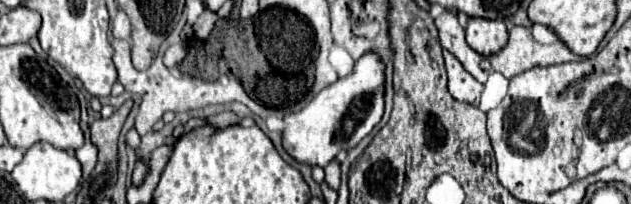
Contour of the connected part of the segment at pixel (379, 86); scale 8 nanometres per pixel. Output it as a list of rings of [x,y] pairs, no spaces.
[[[365,54],[355,62],[353,74],[323,88],[303,110],[287,110],[281,142],[285,152],[301,164],[325,168],[341,150],[351,150],[383,116],[383,64],[377,54]]]

